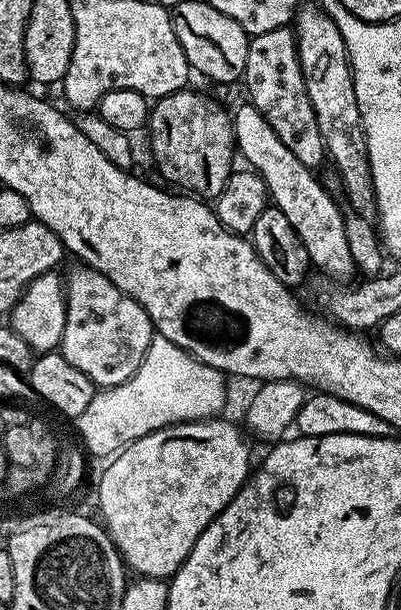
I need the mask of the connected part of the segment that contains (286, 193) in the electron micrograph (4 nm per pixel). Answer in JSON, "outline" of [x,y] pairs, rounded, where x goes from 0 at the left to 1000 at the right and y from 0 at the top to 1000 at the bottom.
{"outline":[[[601,169],[586,179],[579,213],[589,218],[596,254],[618,261],[616,274],[626,280],[648,284],[668,307],[676,333],[703,344],[703,351],[713,351],[723,370],[733,370],[743,390],[753,390],[753,403],[763,403],[776,438],[800,439],[813,451],[830,452],[830,461],[875,461],[893,444],[863,393],[863,354],[858,348],[848,349],[835,325],[798,303],[791,284],[743,266],[743,257],[708,238],[703,226],[683,220],[671,192],[646,184],[628,169]]]}

